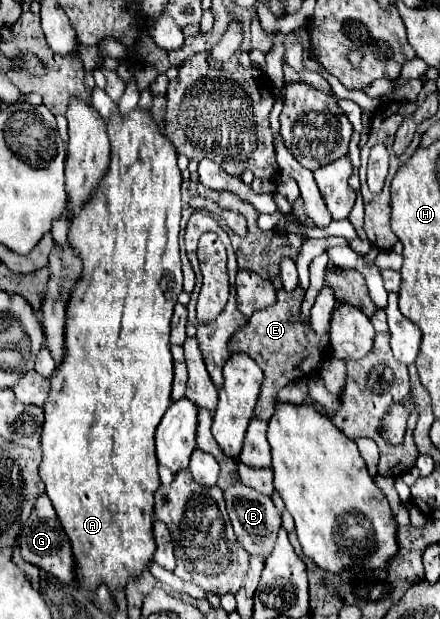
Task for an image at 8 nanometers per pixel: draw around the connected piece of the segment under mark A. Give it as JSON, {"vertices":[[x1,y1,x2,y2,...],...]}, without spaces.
{"vertices":[[73,98,65,118,69,122,69,154,65,164,67,218,69,222,73,220,73,224,69,226,67,236,69,246,55,244,51,250,47,264,51,278,41,302,45,344,55,360,55,368,61,362,63,364,51,376,51,392,43,406,43,460,39,476,45,482,45,494,51,498,57,518,71,542,77,584,87,594,93,594,97,586,105,584,115,598,115,592,125,590,131,578,141,576,153,560,155,550,153,502,161,480,153,436,171,404,173,356,169,350,169,322,183,284,179,258,181,170,177,168,177,152,173,144,169,144,167,136,157,130,151,114,141,108,135,108,127,118,121,118,121,114,115,112,105,130,105,122,97,110,89,102]]}

